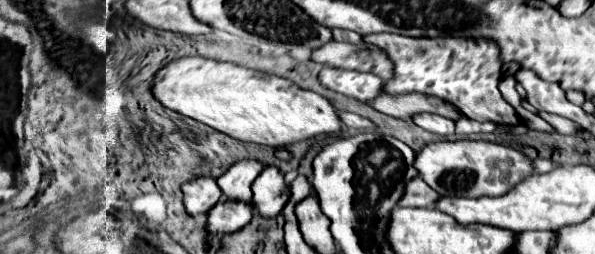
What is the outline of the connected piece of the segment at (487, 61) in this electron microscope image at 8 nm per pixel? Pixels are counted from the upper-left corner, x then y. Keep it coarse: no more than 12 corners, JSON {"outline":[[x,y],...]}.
{"outline":[[366,35],[394,61],[384,93],[428,93],[520,123],[486,39]]}

